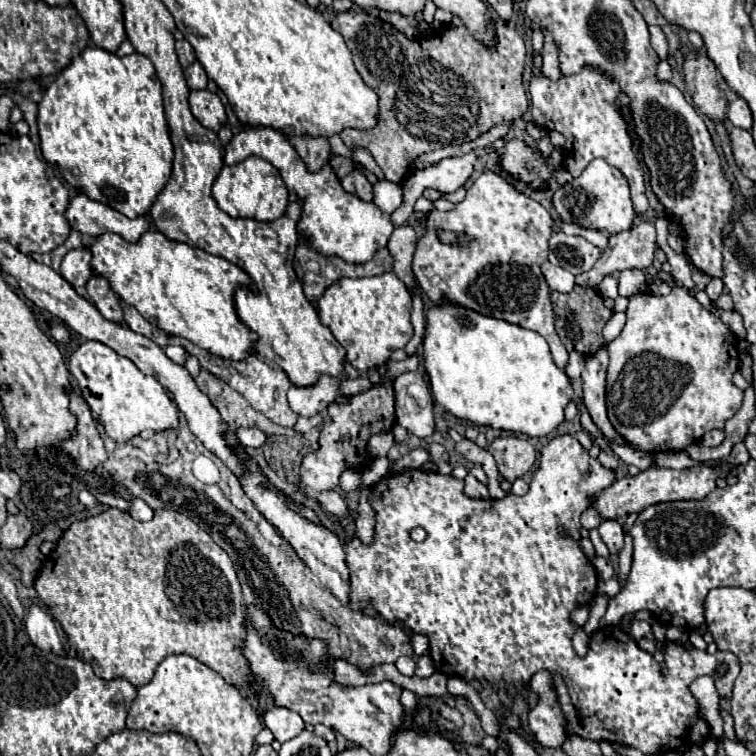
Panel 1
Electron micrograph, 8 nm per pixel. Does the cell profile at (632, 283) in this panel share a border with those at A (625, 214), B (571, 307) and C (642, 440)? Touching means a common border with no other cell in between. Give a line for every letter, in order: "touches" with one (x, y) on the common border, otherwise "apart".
A: apart
B: apart
C: touches (637, 293)

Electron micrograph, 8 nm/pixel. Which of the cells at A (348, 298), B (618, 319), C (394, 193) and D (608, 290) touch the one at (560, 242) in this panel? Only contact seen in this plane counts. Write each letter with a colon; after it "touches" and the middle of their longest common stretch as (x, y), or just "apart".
A: apart
B: apart
C: apart
D: apart

